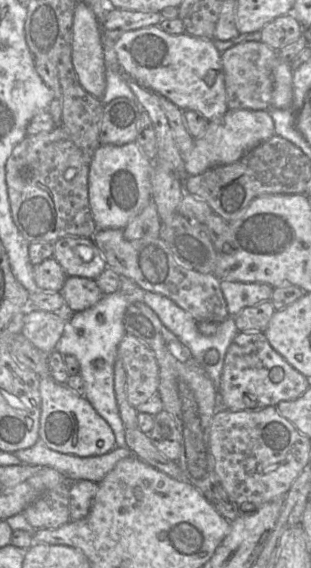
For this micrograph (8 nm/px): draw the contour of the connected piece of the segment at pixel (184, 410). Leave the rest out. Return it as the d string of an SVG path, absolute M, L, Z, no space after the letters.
M135 302L127 307L123 326L126 334L145 343L157 360L160 372L158 395L164 409L174 418L180 434L180 456L175 462L181 469L182 477L195 486L224 518L235 520L243 512L229 500L216 474L215 459L210 447L210 426L217 410L218 390L190 349L163 325L144 302Z

